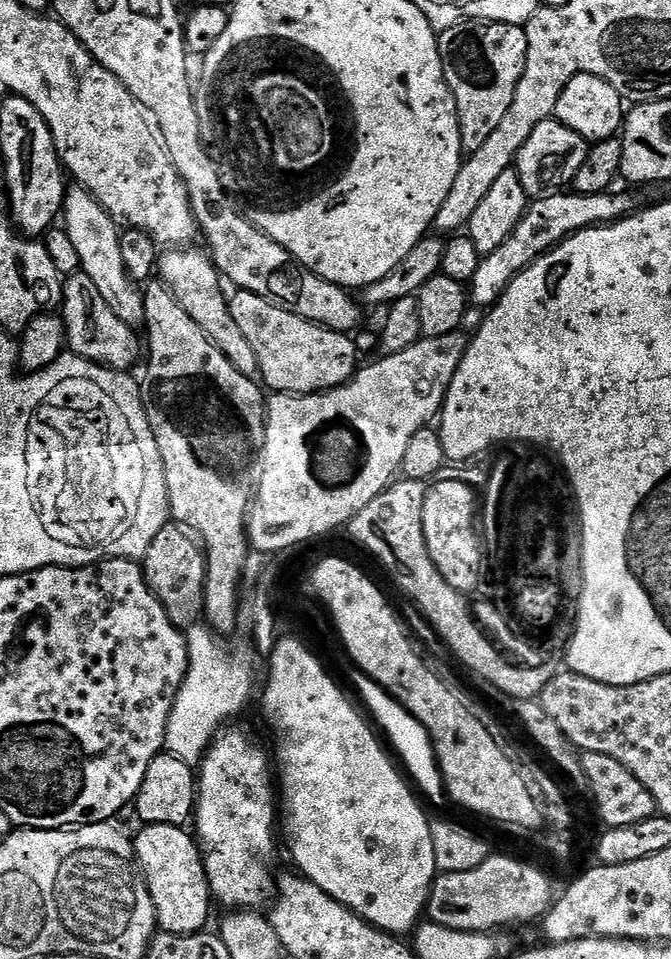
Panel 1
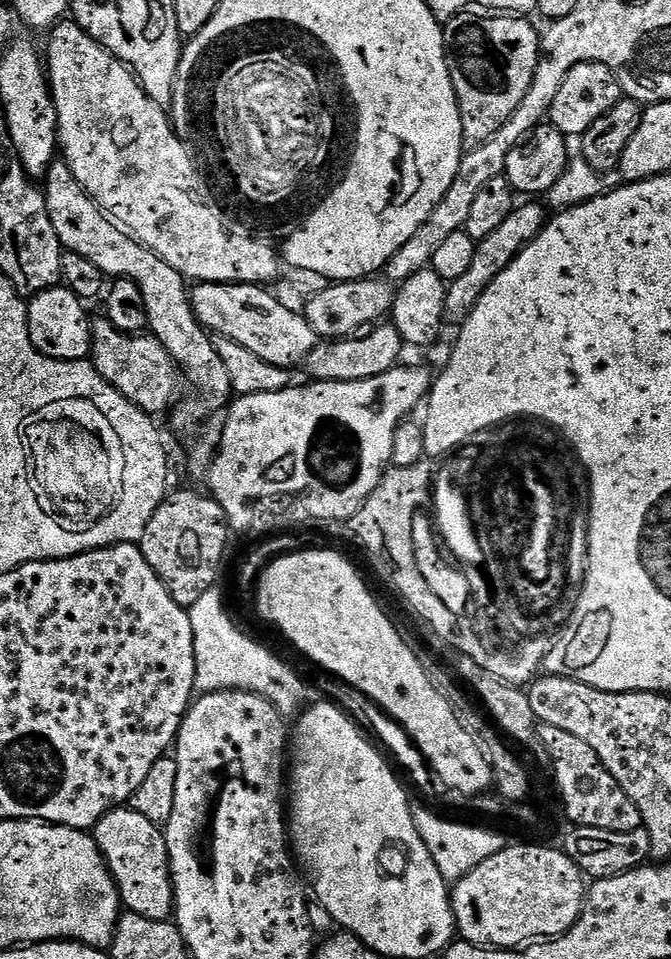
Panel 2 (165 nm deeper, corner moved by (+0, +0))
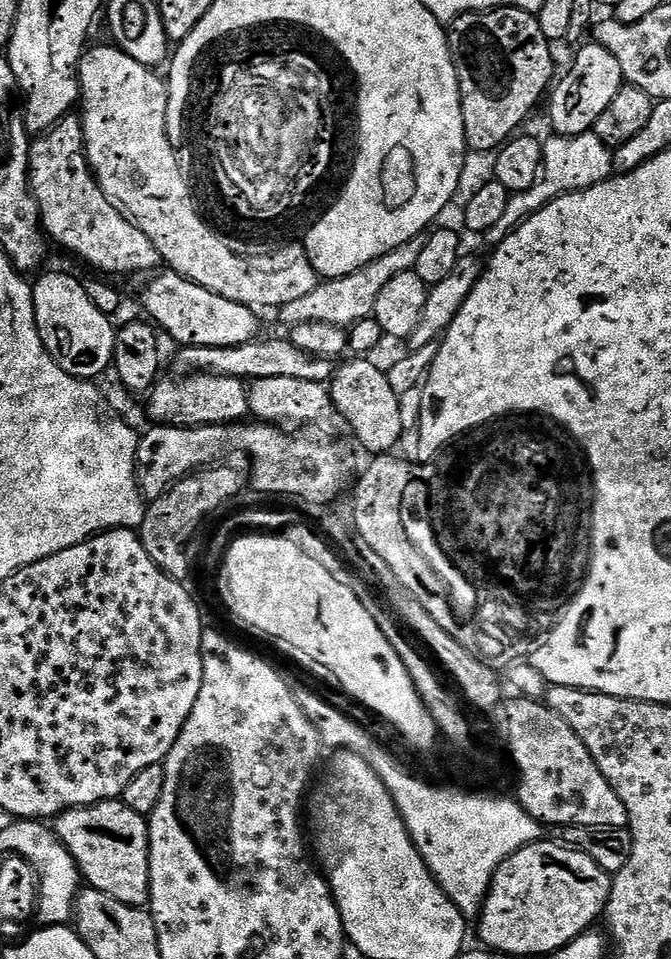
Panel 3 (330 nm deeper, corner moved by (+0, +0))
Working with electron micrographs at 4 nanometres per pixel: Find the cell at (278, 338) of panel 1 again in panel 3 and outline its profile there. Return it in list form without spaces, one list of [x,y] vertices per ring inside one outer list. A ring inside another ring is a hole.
[[[171,270],[161,271],[149,280],[152,281],[144,288],[144,308],[153,317],[148,316],[161,329],[164,327],[180,346],[229,348],[248,344],[261,335],[260,320],[256,317],[259,315],[245,304],[230,302],[230,298],[222,298]]]

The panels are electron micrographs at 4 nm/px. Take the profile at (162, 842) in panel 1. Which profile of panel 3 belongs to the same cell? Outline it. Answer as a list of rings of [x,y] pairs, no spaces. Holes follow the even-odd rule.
[[[119,799],[104,800],[85,808],[71,808],[54,820],[54,831],[60,843],[70,850],[87,887],[102,890],[110,898],[144,908],[150,894],[150,838],[148,821],[134,814]]]

